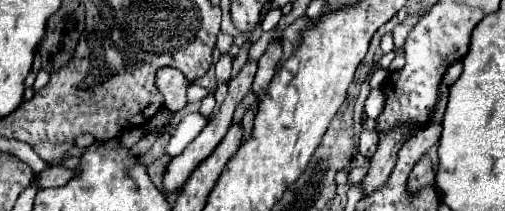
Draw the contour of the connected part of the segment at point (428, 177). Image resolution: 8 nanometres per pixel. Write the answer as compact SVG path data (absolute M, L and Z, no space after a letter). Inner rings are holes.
M422 156L422 158L416 162L416 166L414 166L414 170L412 170L410 178L408 178L408 188L410 188L410 192L416 192L420 186L430 186L430 184L434 184L434 176L436 176L436 172L434 172L434 168L432 168L432 160L430 160L428 156Z

